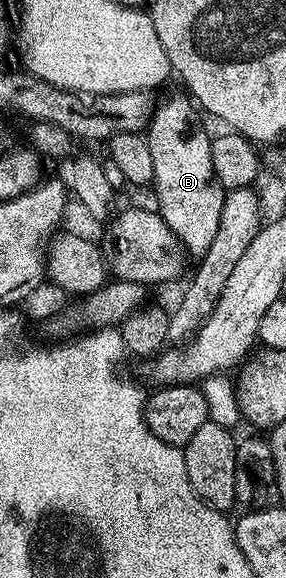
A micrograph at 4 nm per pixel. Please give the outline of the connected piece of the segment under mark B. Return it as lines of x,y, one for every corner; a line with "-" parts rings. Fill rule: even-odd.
189,97
166,98
153,107
150,125
145,131
148,148
152,148
154,189
158,192
157,213
191,255
208,252
216,228
220,228
220,210
224,208
224,193
212,168
211,135
202,127
203,115

